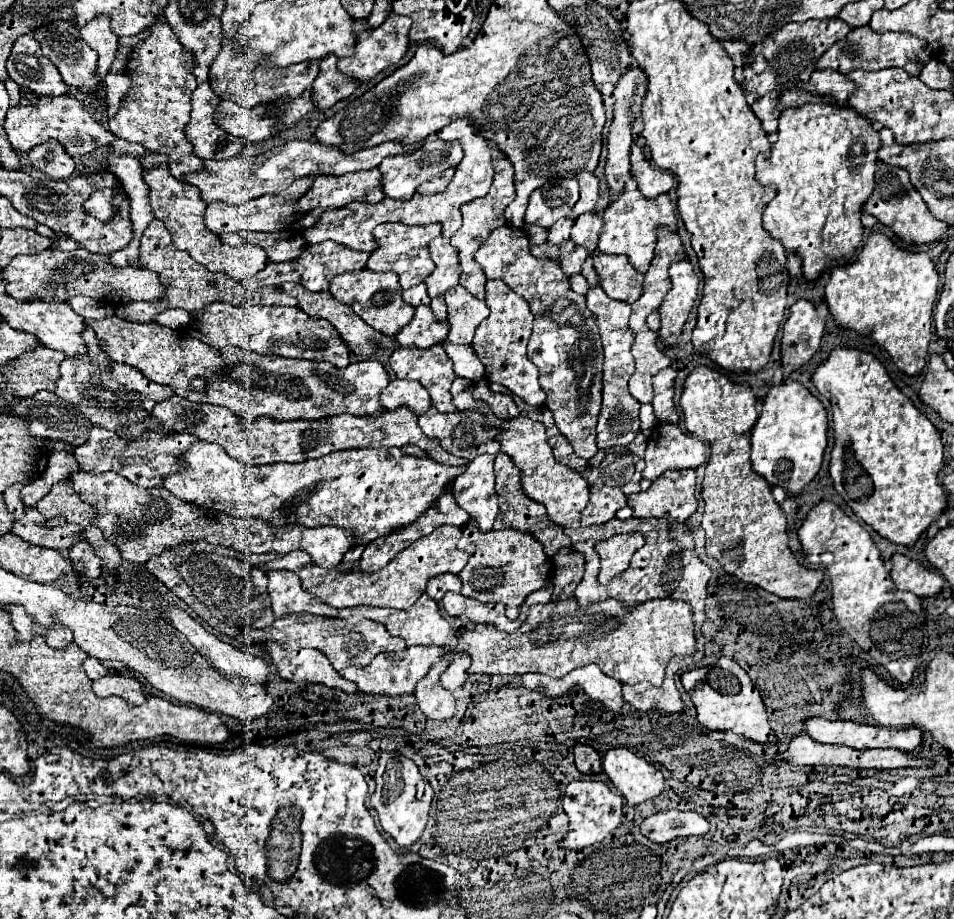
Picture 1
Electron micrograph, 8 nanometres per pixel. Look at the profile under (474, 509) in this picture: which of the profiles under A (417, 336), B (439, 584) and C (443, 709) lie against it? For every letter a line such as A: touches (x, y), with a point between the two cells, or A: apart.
A: apart
B: apart
C: apart

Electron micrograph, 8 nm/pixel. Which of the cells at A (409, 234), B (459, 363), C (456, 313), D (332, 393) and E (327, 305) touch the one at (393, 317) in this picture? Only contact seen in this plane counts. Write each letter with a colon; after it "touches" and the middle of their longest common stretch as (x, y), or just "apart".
A: touches (387, 271)
B: apart
C: apart
D: apart
E: touches (358, 315)

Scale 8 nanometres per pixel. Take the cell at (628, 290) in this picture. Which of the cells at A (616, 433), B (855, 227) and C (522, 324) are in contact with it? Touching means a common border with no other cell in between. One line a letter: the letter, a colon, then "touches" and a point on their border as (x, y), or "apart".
A: touches (612, 298)
B: apart
C: apart

